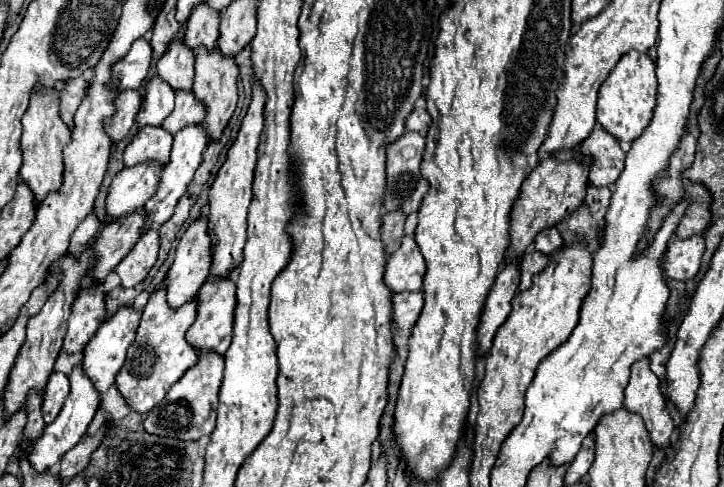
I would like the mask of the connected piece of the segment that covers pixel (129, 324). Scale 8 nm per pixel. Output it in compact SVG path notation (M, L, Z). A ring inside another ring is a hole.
M133 304L129 306L121 306L111 318L107 318L101 326L99 326L99 332L89 340L89 344L85 346L85 358L83 358L83 370L85 374L93 380L95 388L99 392L105 392L113 382L115 382L115 376L117 372L121 370L121 364L125 362L125 354L127 354L127 348L129 344L133 342L133 336L135 336L135 330L137 330L137 324L139 324L139 318L141 318L141 310L137 310Z

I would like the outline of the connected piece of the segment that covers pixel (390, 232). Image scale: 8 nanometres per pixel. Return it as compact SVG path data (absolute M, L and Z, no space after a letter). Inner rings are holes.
M391 212L383 216L383 228L381 228L381 240L385 244L385 254L391 254L393 250L397 250L401 238L403 238L403 224L405 224L405 216L401 212Z

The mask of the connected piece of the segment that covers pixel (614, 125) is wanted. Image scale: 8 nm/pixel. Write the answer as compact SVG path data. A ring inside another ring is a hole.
M635 50L627 52L599 88L597 122L609 134L613 134L619 142L637 140L653 118L653 108L657 102L657 86L659 84L657 84L657 76L655 76L655 62L647 54L641 54Z

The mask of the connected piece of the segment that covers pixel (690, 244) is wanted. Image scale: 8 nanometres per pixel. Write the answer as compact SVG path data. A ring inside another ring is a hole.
M691 236L687 240L673 238L669 242L661 268L667 274L667 278L689 282L699 272L703 252L705 252L703 236Z

